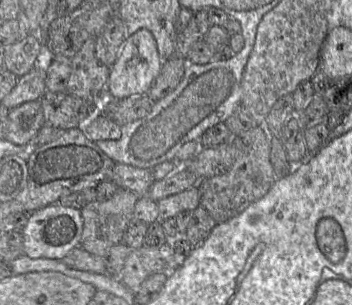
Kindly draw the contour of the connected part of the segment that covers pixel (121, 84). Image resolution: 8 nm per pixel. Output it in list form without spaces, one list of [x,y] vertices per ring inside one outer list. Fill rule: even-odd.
[[[147,29],[138,30],[124,41],[115,63],[110,68],[105,92],[114,99],[146,95],[160,73],[162,62],[151,32]]]

